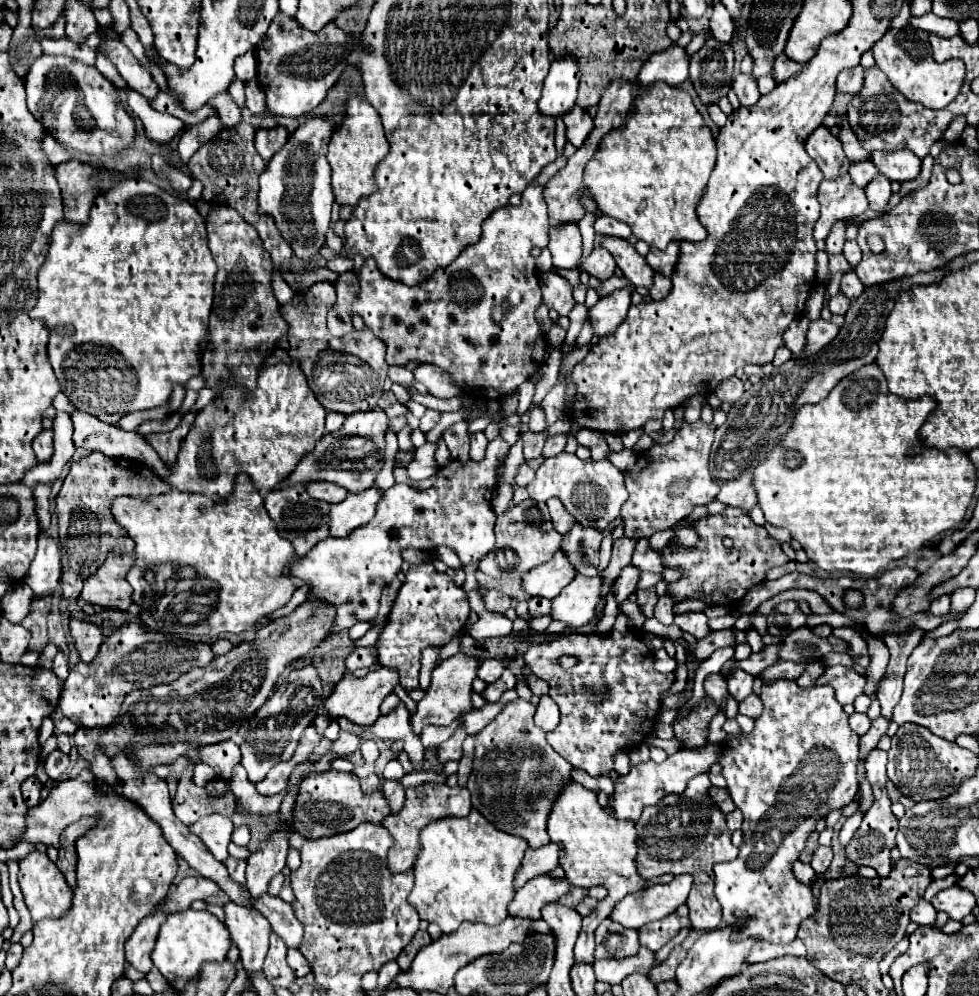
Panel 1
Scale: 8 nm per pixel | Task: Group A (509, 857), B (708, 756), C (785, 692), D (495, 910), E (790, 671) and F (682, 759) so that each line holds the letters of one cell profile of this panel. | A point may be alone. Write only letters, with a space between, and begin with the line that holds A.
A D
B F
C
E

